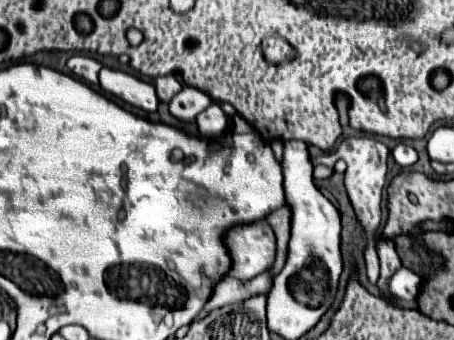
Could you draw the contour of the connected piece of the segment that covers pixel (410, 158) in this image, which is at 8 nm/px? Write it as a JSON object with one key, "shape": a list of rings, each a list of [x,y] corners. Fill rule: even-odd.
{"shape":[[[397,144],[397,146],[393,148],[393,158],[395,158],[395,162],[399,164],[399,166],[403,166],[403,168],[409,168],[409,166],[413,166],[413,164],[419,160],[415,148],[405,146],[405,144]]]}

